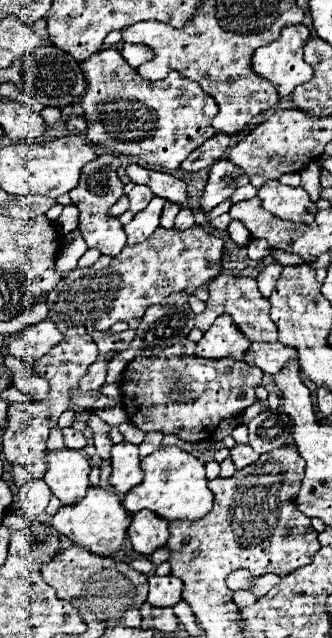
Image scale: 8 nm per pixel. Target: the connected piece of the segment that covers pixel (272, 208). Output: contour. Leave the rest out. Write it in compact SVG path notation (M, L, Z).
M268 180L258 190L262 208L270 214L276 214L282 220L312 224L316 216L316 204L310 200L304 188L284 186L278 180Z

